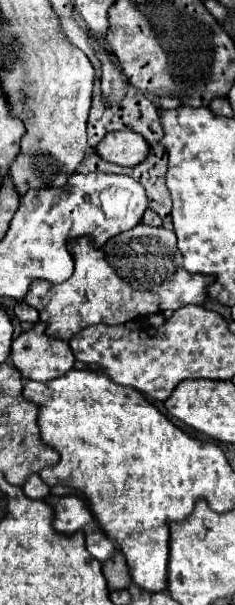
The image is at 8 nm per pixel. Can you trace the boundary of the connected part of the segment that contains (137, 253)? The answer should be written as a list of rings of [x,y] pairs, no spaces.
[[[140,223],[110,239],[102,249],[94,249],[90,239],[80,237],[68,243],[68,251],[76,263],[74,275],[60,285],[36,281],[24,297],[28,305],[38,309],[46,333],[64,341],[94,323],[122,325],[164,309],[176,311],[182,305],[202,305],[208,285],[214,283],[214,277],[192,275],[182,269],[174,231],[164,227]]]

